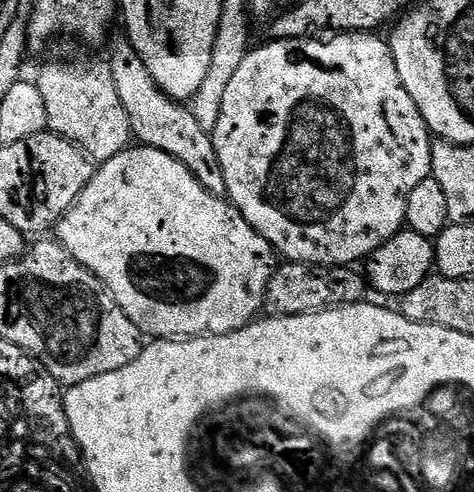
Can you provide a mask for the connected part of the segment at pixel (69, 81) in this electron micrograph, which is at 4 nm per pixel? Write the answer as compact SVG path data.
M108 59L81 60L78 64L45 64L41 73L35 77L35 83L39 94L43 94L43 106L47 106L48 131L70 140L90 160L104 162L130 147L134 134L127 118L127 110L123 110L123 101L119 98L119 90L115 86Z

